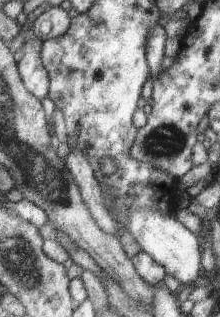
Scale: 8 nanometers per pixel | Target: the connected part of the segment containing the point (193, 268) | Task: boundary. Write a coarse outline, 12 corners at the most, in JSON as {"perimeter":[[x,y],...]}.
{"perimeter":[[130,209],[128,231],[181,287],[201,276],[201,242],[173,216]]}

